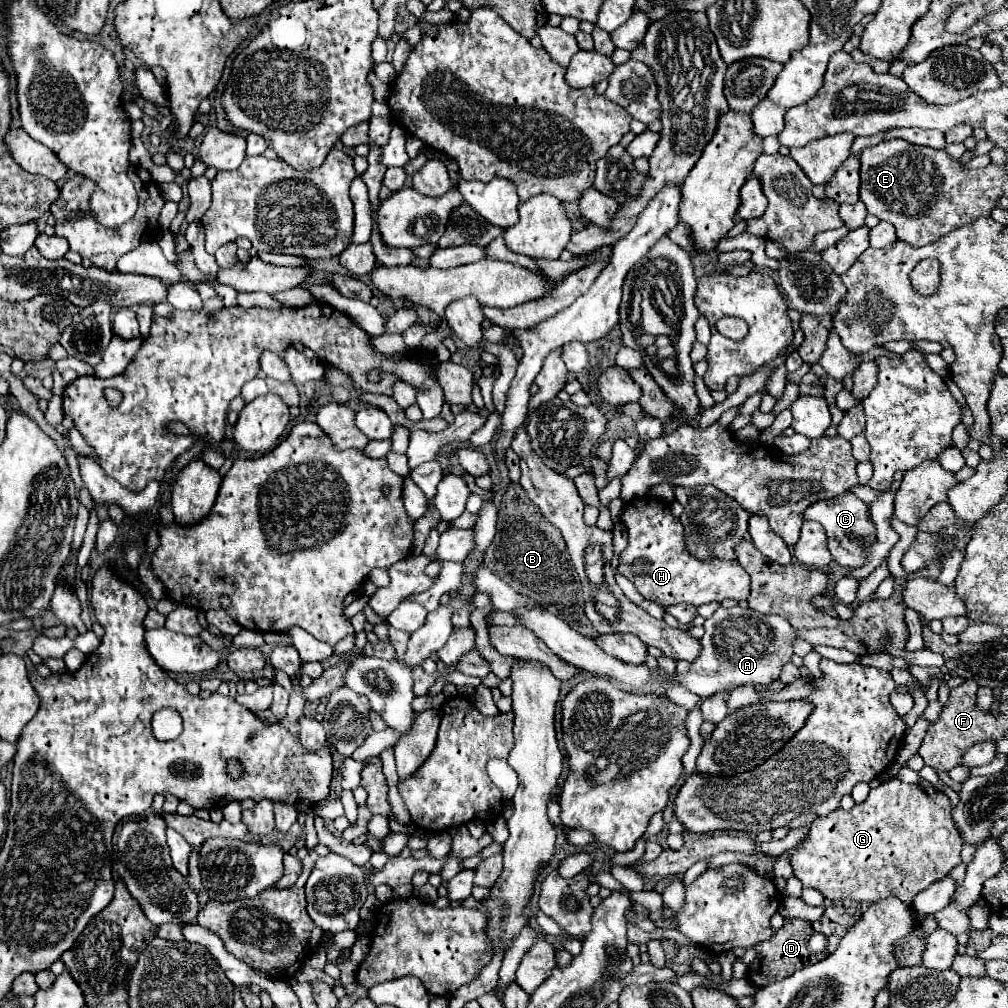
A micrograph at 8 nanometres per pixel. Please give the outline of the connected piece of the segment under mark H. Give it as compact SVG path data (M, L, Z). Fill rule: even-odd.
M652 496L634 498L626 504L622 512L622 524L628 530L628 546L620 554L618 572L626 576L636 590L660 606L670 604L692 604L702 606L708 602L722 602L724 598L742 600L750 594L750 576L738 560L714 558L710 562L700 562L686 548L684 526L670 512L670 504Z

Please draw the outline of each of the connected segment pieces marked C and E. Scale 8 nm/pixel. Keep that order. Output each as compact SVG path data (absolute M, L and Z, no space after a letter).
M842 494L842 498L822 500L814 506L808 506L804 512L804 520L816 520L824 526L828 536L828 550L834 556L834 562L842 568L856 570L866 566L864 550L876 542L876 526L870 516L870 506L862 502L856 494Z
M886 140L860 154L862 184L860 200L868 212L880 220L892 222L896 236L912 246L926 246L944 234L990 216L1004 196L1002 184L1006 166L988 164L972 170L960 160L954 160L946 150L922 148L904 140Z

